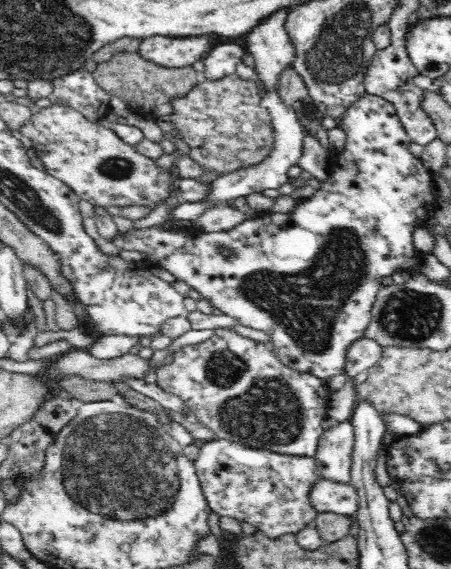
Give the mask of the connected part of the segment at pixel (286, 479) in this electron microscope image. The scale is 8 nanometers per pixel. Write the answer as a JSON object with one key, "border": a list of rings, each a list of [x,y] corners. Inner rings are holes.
{"border":[[[214,438],[199,443],[198,458],[193,463],[213,512],[246,522],[270,539],[295,535],[310,527],[319,513],[309,497],[314,484],[322,479],[322,464],[316,456],[260,450]]]}

